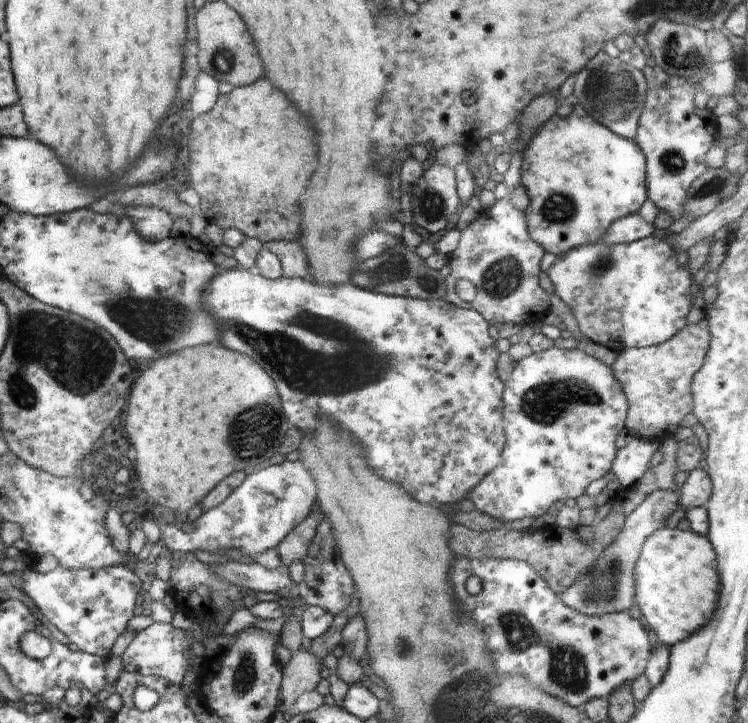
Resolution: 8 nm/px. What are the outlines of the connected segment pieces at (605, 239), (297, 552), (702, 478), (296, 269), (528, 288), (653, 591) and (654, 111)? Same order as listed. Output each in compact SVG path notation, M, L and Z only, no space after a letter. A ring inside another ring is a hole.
M636 212L623 216L610 224L606 234L602 237L602 242L606 246L612 246L612 244L630 244L630 242L653 236L653 232L653 224L644 220Z
M321 510L311 511L310 516L298 524L280 544L278 544L278 556L280 564L289 568L293 563L303 563L306 553L313 541L316 528L324 518Z
M698 467L691 470L680 487L679 504L689 508L705 507L712 496L713 486L708 472Z
M280 240L263 243L263 246L279 258L284 277L308 279L312 275L312 268L308 264L300 241Z
M508 198L498 199L492 208L476 217L460 233L458 247L449 255L451 272L445 277L446 296L444 300L465 309L474 309L479 312L489 326L497 324L530 324L542 320L550 312L550 295L540 284L540 260L544 256L545 250L536 244L528 234L525 211L520 211L512 206ZM460 279L468 280L476 288L476 296L466 302L456 293L456 282Z
M666 527L648 536L642 544L634 577L635 605L646 618L657 640L669 648L686 640L700 628L704 630L704 624L720 606L720 578L714 548L707 536L700 536L692 530Z
M644 66L642 74L646 79L646 100L642 114L638 120L638 134L635 142L646 157L645 173L647 196L656 204L659 212L664 212L666 216L670 216L673 221L678 220L684 214L684 202L686 202L686 192L690 185L701 175L706 169L712 167L723 167L726 158L726 148L724 146L712 146L712 142L719 137L717 130L717 117L710 112L708 108L698 110L692 102L694 98L694 90L692 90L693 80L682 77L675 77L666 74L660 66Z

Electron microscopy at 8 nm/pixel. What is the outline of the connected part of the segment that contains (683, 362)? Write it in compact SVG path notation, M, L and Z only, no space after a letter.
M703 318L698 323L685 326L662 344L648 348L623 348L618 352L610 368L627 398L629 409L625 427L632 437L664 442L664 439L674 435L684 416L692 414L692 379L704 366L710 339L709 324Z

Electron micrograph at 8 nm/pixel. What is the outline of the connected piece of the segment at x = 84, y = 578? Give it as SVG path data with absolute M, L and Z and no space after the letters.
M25 565L20 578L16 580L18 588L29 596L38 610L44 614L44 618L68 638L70 644L77 646L79 651L102 658L108 658L111 655L110 650L112 650L116 638L127 629L127 624L133 616L133 610L137 608L145 593L142 580L133 570L122 565L114 565L100 570L84 568L66 570L66 568L58 566L48 572L36 572L34 566Z

